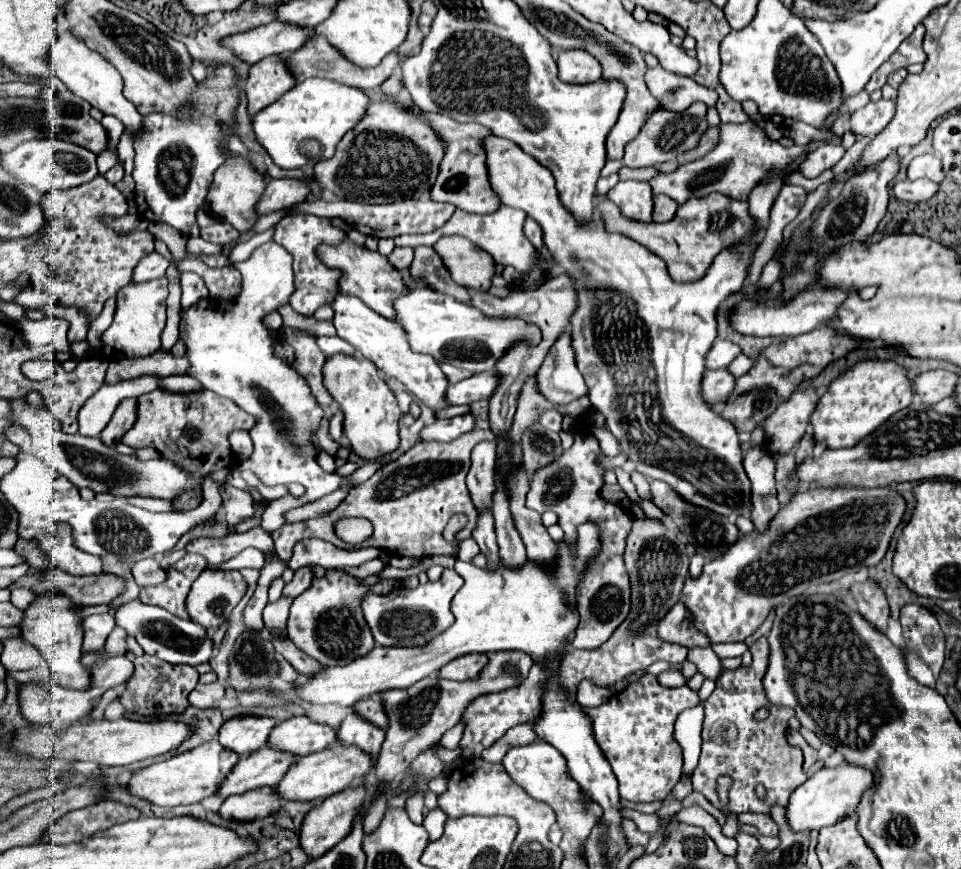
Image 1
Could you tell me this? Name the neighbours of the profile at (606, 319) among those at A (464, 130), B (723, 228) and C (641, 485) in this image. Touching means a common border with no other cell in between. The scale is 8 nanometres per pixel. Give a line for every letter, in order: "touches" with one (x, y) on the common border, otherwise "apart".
A: touches (488, 171)
B: touches (661, 257)
C: touches (642, 474)

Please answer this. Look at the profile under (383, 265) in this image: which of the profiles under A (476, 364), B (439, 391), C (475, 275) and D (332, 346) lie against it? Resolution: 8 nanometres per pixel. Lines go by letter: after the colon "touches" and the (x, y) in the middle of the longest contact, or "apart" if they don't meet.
A: touches (401, 296)
B: touches (367, 306)
C: apart
D: apart

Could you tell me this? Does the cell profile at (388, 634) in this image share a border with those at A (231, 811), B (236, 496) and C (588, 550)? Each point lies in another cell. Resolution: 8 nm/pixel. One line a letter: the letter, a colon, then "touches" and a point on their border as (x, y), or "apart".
A: apart
B: apart
C: touches (439, 632)

